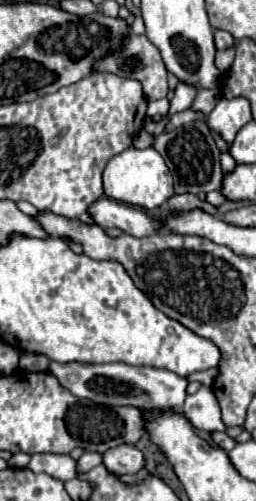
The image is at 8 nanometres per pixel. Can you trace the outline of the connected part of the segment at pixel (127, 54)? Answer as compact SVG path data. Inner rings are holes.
M129 36L119 52L107 54L95 68L99 72L113 72L117 76L139 80L147 100L165 98L169 92L167 68L159 50L147 40L147 36Z

